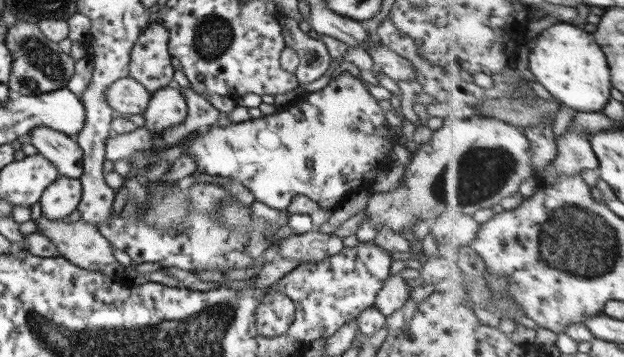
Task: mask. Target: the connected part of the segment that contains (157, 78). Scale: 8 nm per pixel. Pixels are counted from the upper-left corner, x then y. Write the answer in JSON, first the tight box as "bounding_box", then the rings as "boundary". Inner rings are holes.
{"bounding_box":[129,21,175,94],"boundary":[[[155,21],[139,35],[131,51],[129,77],[137,80],[151,94],[175,84],[167,40],[169,31]]]}

